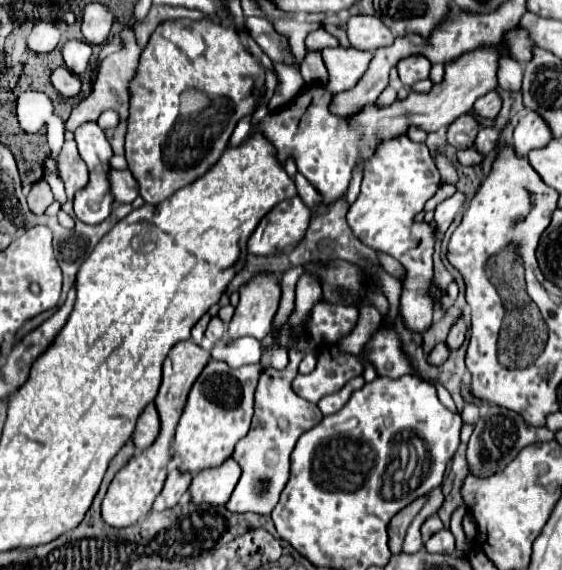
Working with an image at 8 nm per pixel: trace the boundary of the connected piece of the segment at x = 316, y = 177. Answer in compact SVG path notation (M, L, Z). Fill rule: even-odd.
M517 25L517 29L511 29L503 35L503 41L499 45L491 47L477 47L469 53L459 55L457 59L445 63L445 79L443 83L435 85L427 95L421 93L409 93L405 101L395 101L389 107L375 107L373 103L367 105L361 113L353 115L353 119L341 119L329 111L331 97L339 91L347 91L357 85L357 81L363 77L365 67L369 67L369 61L373 57L371 51L357 51L355 47L335 47L335 49L323 49L323 61L329 71L329 83L325 85L303 85L299 95L287 105L281 107L279 113L269 113L255 131L263 131L265 137L275 145L279 153L279 161L285 163L289 155L295 157L299 173L303 173L323 195L325 203L335 201L341 197L351 181L351 171L359 161L367 161L367 157L373 153L373 145L381 143L383 139L391 139L397 135L407 133L409 125L417 125L423 131L431 133L445 125L451 125L459 115L465 115L471 111L473 103L493 91L497 87L497 71L499 71L499 59L507 53L515 61L527 63L527 59L533 55L533 39L525 27Z

